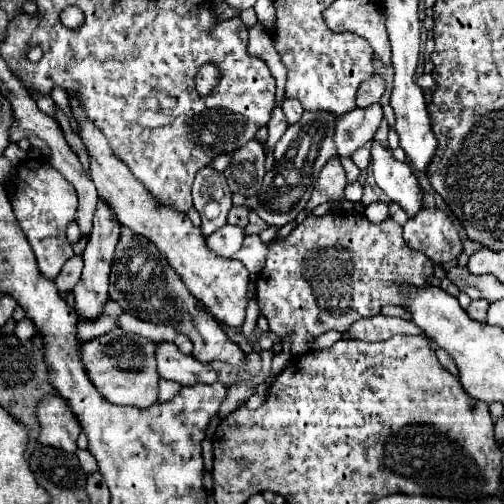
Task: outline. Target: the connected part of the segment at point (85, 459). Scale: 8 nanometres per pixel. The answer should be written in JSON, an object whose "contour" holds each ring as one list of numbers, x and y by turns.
{"contour":[[76,450,76,456,78,456,82,468,86,470,86,474,92,474,92,472,98,470,98,464,96,464,94,456,92,456,88,450]]}

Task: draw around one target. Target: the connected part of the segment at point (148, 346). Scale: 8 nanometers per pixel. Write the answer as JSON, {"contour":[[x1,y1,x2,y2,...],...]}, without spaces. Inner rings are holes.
{"contour":[[114,330,106,336,94,338,82,346,82,360,86,372,98,392,112,404,130,404,148,408,158,402,158,370,156,370,156,342,124,330]]}

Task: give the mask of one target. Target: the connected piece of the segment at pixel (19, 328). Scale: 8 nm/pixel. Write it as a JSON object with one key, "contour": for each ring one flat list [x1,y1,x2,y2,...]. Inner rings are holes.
{"contour":[[22,318,20,322,16,322,14,326,14,334,20,338,20,340,32,340,34,338,34,324,28,322,28,318]]}

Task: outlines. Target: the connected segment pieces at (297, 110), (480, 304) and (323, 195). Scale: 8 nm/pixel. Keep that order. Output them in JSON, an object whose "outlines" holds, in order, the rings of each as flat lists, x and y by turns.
{"outlines":[[[284,98,282,110,284,110,284,116,286,116,288,124,294,124,302,116,302,112,304,112,302,104,298,104,298,100,292,100,292,98]],[[472,300,470,306,466,308,468,316,476,322,486,322,486,310,488,310,488,302,486,300]],[[332,158,320,172,316,186,312,190,310,202,306,204,306,212,312,212,318,204,326,204,326,202,338,202,344,196,344,188,346,188,346,174,344,168,340,164,340,158]]]}

